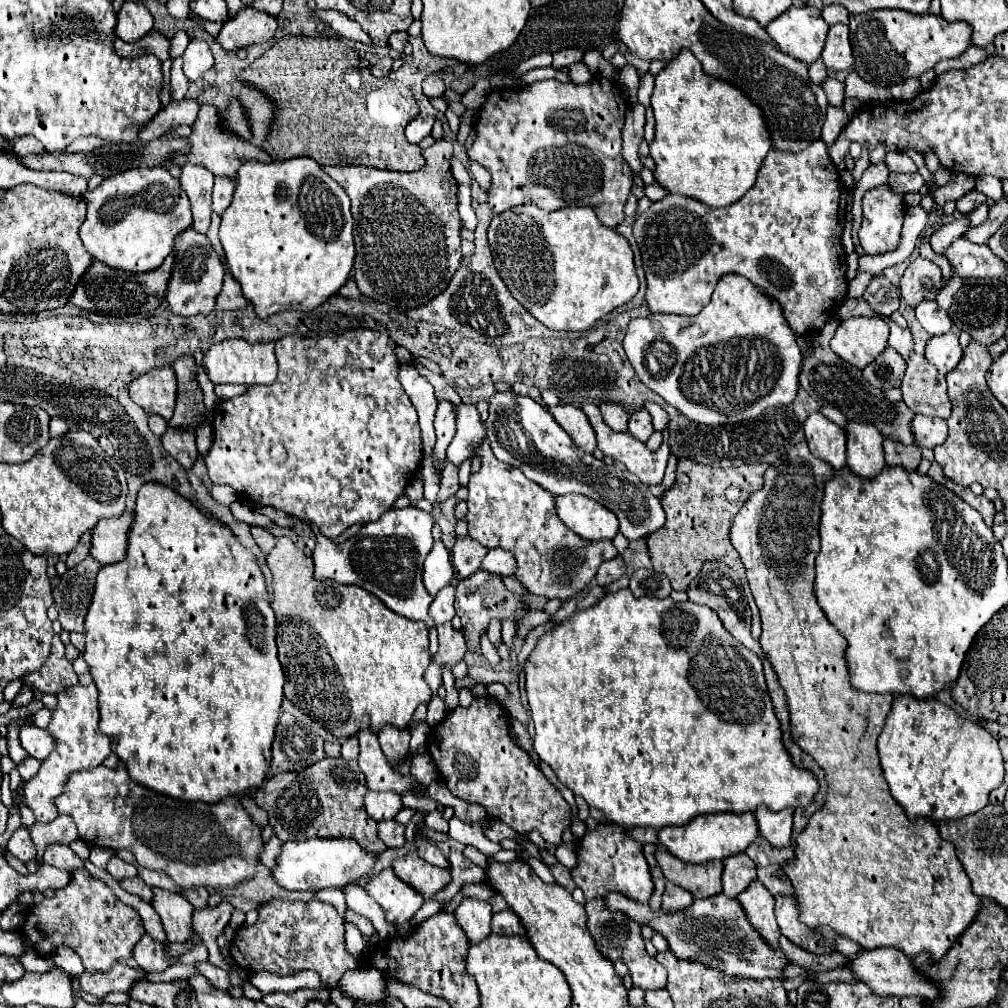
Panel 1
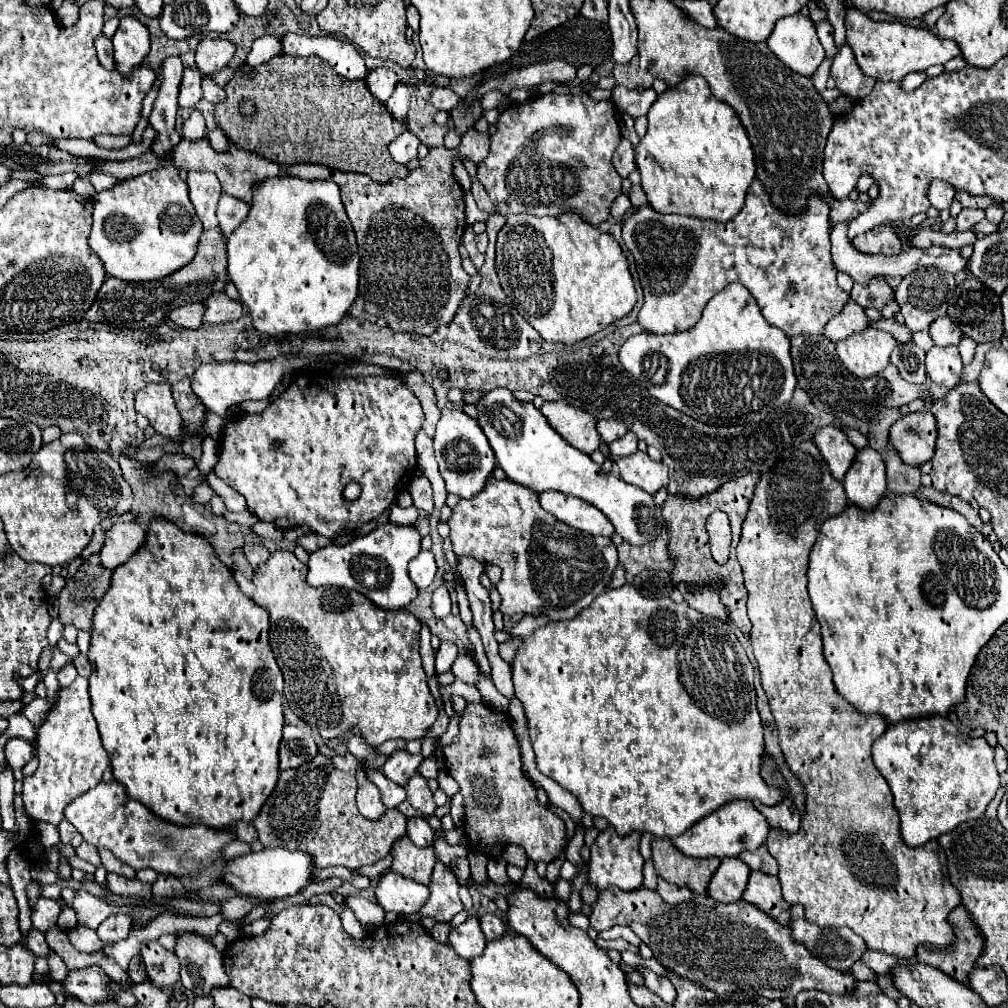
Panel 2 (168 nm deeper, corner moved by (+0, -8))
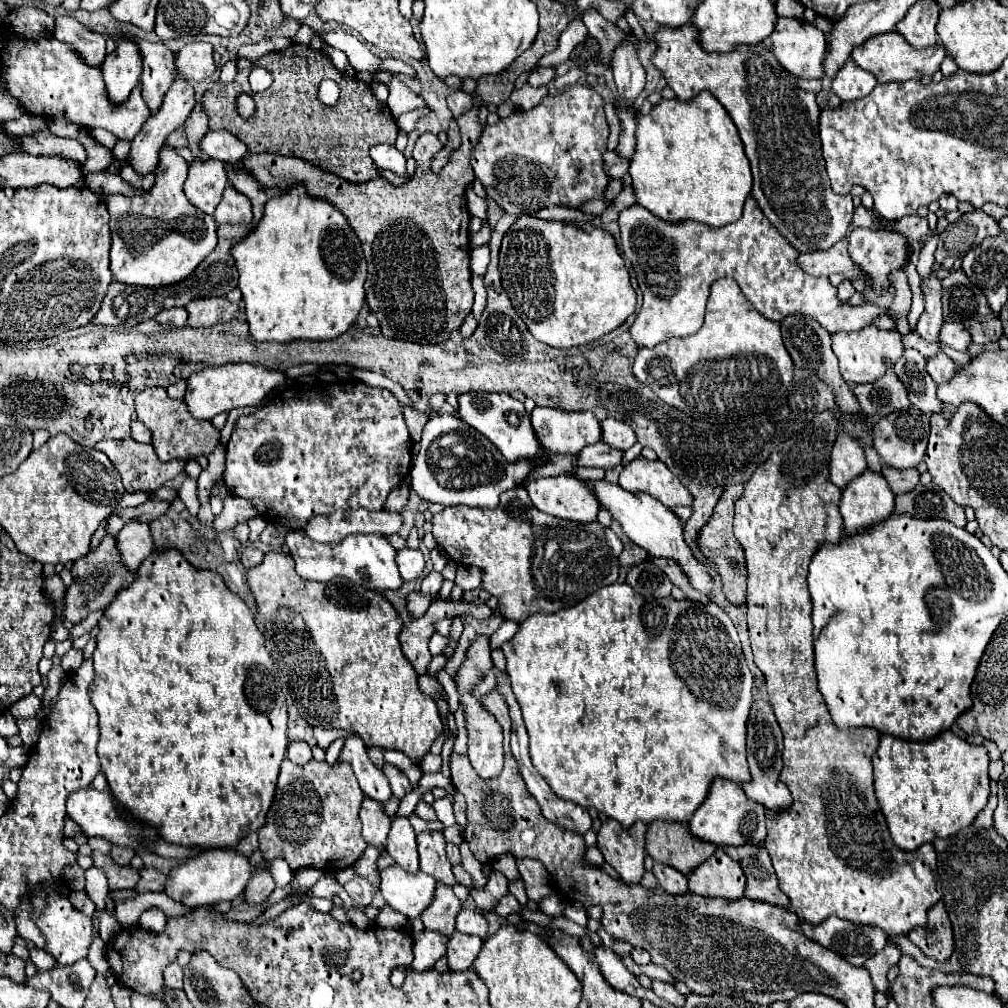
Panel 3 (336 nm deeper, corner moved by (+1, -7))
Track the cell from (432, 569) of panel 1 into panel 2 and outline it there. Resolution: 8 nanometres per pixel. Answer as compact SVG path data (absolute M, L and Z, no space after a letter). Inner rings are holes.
M422 550L408 564L408 576L412 578L412 582L418 588L428 588L434 580L434 574L436 574L436 562L434 562L434 554L430 550Z

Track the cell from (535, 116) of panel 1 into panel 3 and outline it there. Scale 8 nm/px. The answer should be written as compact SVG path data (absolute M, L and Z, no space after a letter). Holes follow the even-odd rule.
M573 85L559 95L547 95L529 111L517 109L495 125L487 125L471 153L473 171L483 183L487 197L491 197L505 213L513 215L533 215L545 207L555 205L579 209L585 201L603 199L609 185L609 175L603 165L603 153L607 151L609 137L609 125L603 113L603 105L605 101L595 89Z

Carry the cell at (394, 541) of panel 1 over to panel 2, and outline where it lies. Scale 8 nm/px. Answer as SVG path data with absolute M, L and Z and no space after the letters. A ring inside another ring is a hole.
M380 524L366 536L358 536L346 546L324 546L310 554L306 582L310 586L342 586L364 594L380 608L404 608L410 604L418 588L408 576L408 562L420 552L420 534L414 526Z

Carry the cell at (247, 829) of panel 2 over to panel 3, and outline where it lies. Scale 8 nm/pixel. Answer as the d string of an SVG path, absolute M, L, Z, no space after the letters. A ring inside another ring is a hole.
M249 833L249 835L243 837L243 839L237 843L237 847L235 847L235 851L243 853L243 855L247 855L247 857L249 857L255 849L257 849L257 833Z

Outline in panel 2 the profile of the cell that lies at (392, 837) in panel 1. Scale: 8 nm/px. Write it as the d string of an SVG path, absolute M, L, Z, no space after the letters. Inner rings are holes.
M410 818L406 834L420 848L426 848L426 846L434 844L434 830L430 828L430 824L424 818Z

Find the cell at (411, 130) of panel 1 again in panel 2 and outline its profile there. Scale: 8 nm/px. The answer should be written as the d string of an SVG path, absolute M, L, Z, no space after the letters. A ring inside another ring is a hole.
M406 130L402 136L398 136L398 138L388 146L388 150L390 150L390 154L392 154L392 158L394 158L396 162L400 162L400 164L406 166L410 160L416 158L418 144L420 144L420 140Z

